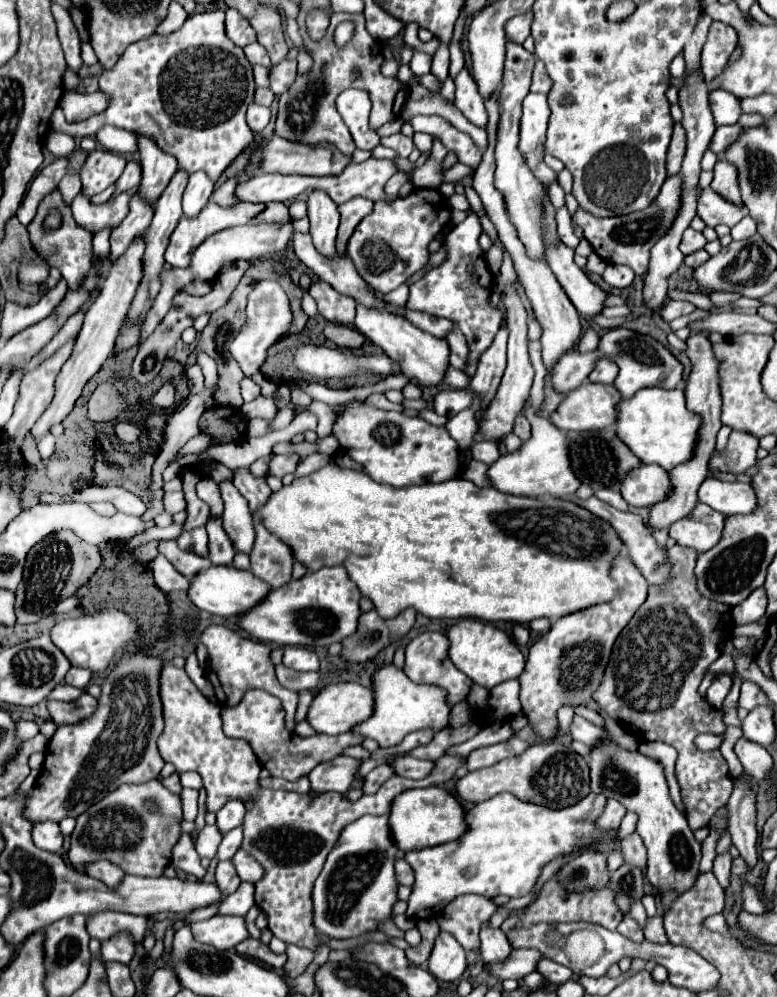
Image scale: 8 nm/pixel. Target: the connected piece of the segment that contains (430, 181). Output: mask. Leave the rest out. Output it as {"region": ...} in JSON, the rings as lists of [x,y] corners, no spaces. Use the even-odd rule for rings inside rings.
{"region":[[[434,138],[434,146],[430,152],[430,160],[418,166],[412,172],[412,184],[416,188],[438,188],[444,182],[444,158],[448,150],[442,146],[440,140]]]}

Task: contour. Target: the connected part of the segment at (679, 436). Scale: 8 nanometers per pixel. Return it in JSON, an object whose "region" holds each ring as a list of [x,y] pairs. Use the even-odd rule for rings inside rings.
{"region":[[[644,388],[634,398],[618,404],[616,432],[644,464],[658,464],[670,472],[674,466],[692,460],[700,422],[702,418],[686,408],[682,388]]]}

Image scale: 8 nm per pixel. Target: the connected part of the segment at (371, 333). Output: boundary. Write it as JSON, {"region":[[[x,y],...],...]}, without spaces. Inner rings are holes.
{"region":[[[362,304],[356,306],[354,326],[376,346],[380,346],[394,362],[398,362],[404,376],[418,380],[422,386],[438,386],[442,382],[450,356],[446,340],[438,340],[420,328],[414,328],[414,324],[410,324],[404,316],[394,316],[394,312],[378,312],[376,308],[362,308]]]}

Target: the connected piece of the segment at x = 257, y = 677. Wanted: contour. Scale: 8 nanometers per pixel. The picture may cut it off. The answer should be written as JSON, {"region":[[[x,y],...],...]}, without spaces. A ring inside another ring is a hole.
{"region":[[[220,624],[208,626],[200,634],[200,642],[208,650],[208,668],[206,676],[216,688],[216,698],[222,706],[236,706],[246,690],[252,688],[262,688],[270,692],[272,696],[280,698],[282,708],[286,710],[286,728],[292,732],[296,728],[296,708],[298,708],[298,692],[286,690],[282,684],[278,684],[274,676],[274,664],[270,662],[270,646],[264,642],[254,642],[250,638],[240,636],[236,630]]]}

